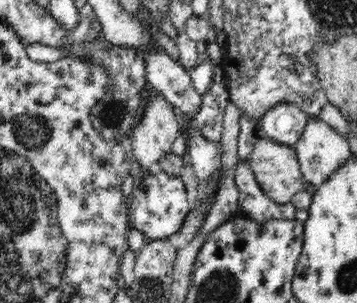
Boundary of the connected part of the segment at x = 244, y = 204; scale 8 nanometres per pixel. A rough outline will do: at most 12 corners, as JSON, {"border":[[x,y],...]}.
{"border":[[239,161],[239,214],[258,223],[292,220],[297,208],[268,198],[250,162]]}

